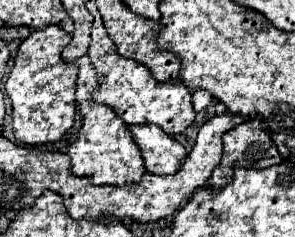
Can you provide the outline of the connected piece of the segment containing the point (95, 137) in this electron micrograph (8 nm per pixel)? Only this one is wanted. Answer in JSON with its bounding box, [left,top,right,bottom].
[66,56,146,184]

